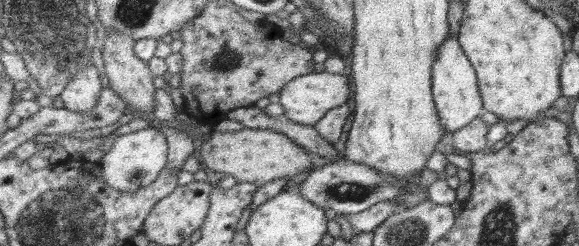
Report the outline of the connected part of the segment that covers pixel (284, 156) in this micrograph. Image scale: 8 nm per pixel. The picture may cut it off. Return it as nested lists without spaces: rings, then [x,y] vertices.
[[[244,127],[239,131],[219,132],[211,130],[209,137],[202,139],[203,166],[212,173],[232,175],[239,182],[249,182],[258,188],[270,181],[291,177],[302,171],[313,170],[311,156],[295,140],[283,132],[270,129]]]

